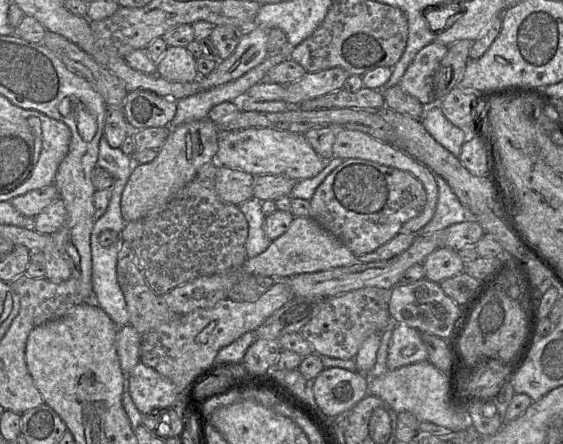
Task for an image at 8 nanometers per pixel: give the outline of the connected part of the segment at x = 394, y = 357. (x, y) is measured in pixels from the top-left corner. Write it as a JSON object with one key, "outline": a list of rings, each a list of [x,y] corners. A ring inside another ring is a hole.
{"outline":[[[404,323],[394,324],[388,346],[388,370],[427,360],[428,351],[420,337],[420,332]]]}

